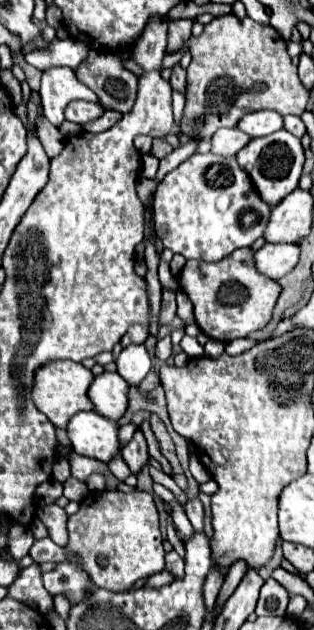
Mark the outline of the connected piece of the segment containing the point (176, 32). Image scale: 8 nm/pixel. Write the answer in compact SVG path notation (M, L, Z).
M179 19L169 25L169 45L167 45L169 51L175 51L191 37L191 25L193 25L191 19Z

